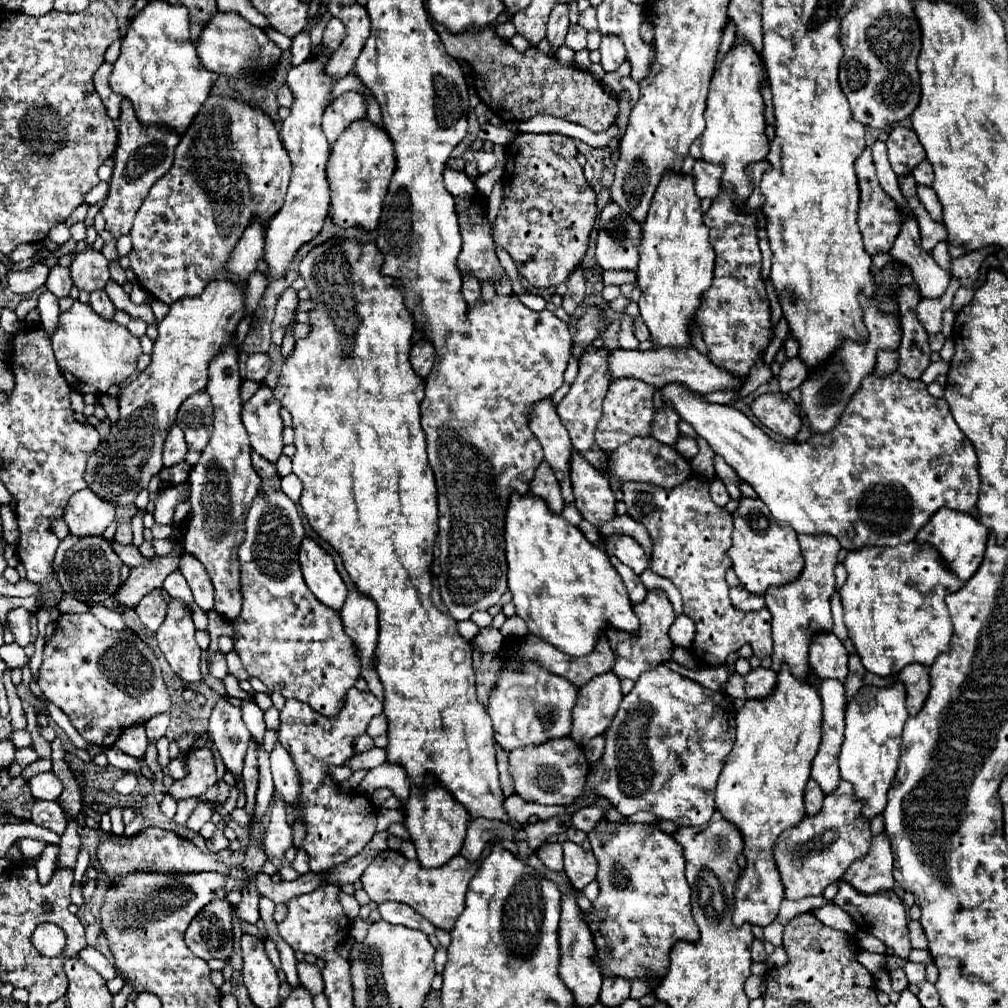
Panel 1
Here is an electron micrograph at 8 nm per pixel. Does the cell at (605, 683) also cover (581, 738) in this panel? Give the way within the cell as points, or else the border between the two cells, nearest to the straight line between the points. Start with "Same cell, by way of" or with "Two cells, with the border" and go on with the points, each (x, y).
Same cell, by way of (594, 706), (583, 723)

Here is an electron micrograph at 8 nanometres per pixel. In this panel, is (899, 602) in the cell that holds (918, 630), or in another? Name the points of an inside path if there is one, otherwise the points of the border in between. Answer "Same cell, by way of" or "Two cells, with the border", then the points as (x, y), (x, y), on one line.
Same cell, by way of (910, 614)

